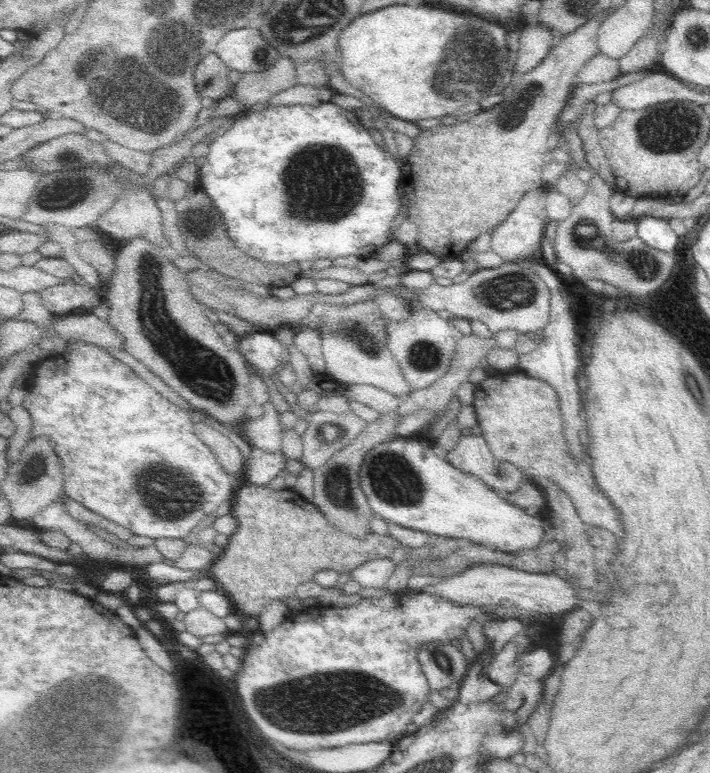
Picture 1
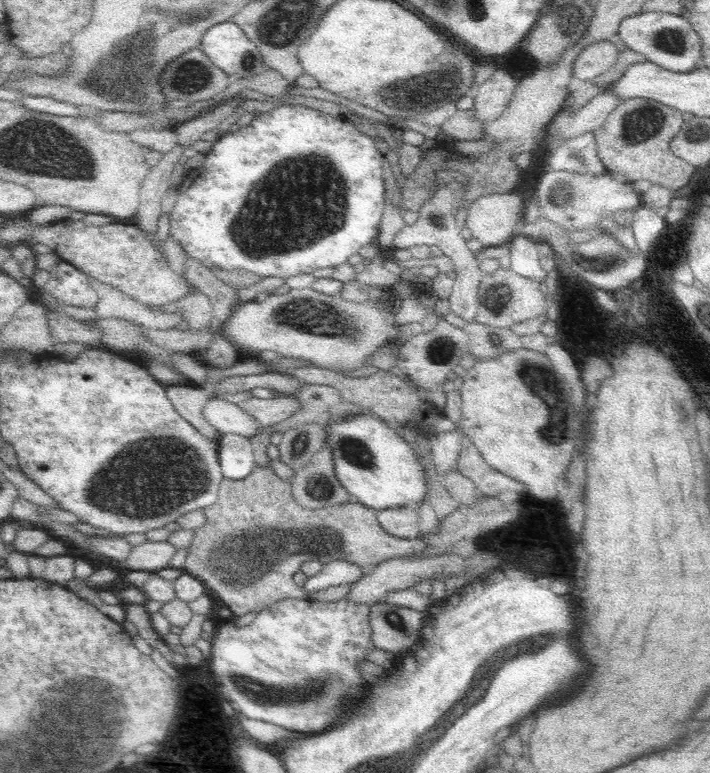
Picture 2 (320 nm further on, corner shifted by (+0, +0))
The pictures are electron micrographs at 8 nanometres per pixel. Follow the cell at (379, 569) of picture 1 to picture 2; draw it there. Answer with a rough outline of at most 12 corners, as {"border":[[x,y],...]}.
{"border":[[332,557],[314,576],[304,593],[358,580],[361,566]]}

